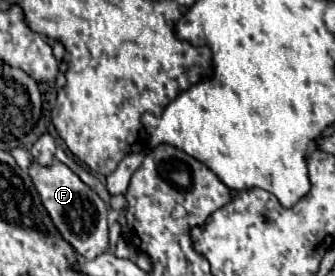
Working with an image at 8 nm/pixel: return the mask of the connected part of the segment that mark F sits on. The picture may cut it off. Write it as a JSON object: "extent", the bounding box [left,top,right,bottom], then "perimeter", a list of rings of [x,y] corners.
{"extent":[29,159,109,259],"perimeter":[[[57,159],[49,167],[31,161],[29,175],[39,193],[39,199],[43,201],[43,207],[47,209],[47,215],[51,217],[63,239],[75,249],[75,253],[79,253],[85,259],[95,259],[99,253],[107,251],[109,247],[107,205],[91,187],[83,185],[79,175],[75,175],[67,165],[63,165]]]}

